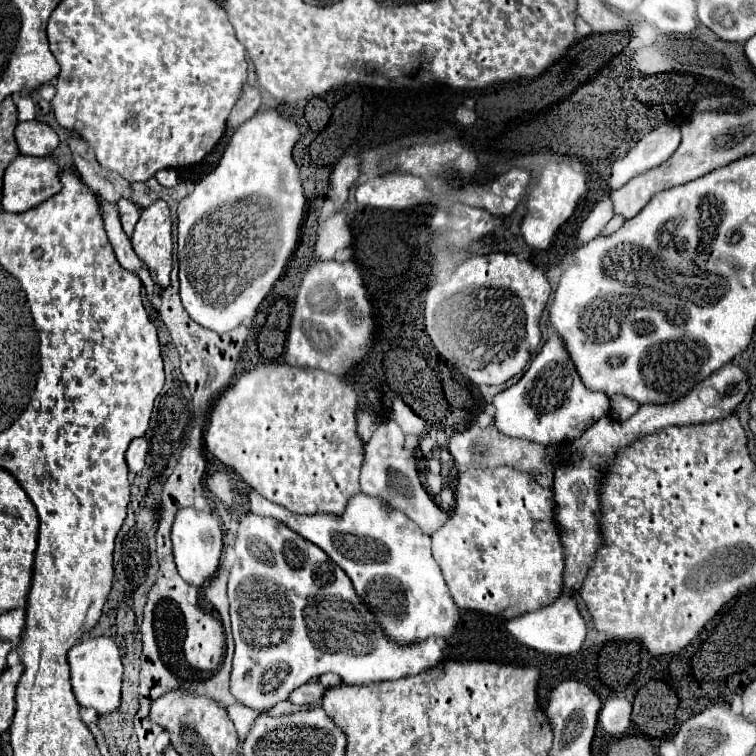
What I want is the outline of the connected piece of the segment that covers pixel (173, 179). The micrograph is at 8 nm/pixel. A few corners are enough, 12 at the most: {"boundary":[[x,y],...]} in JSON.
{"boundary":[[160,170],[156,180],[174,188],[178,184],[176,170]]}

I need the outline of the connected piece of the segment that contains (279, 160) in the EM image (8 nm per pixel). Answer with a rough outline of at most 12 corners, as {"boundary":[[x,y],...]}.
{"boundary":[[274,110],[178,206],[180,298],[252,320],[306,212]]}

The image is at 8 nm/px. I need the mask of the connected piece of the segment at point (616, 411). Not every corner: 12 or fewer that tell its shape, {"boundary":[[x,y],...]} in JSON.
{"boundary":[[626,396],[610,398],[614,420],[628,420],[638,412],[638,404]]}

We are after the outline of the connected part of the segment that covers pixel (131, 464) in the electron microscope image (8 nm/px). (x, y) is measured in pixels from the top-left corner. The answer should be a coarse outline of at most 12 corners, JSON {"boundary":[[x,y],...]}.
{"boundary":[[144,436],[132,440],[126,450],[128,468],[140,472],[150,444]]}

